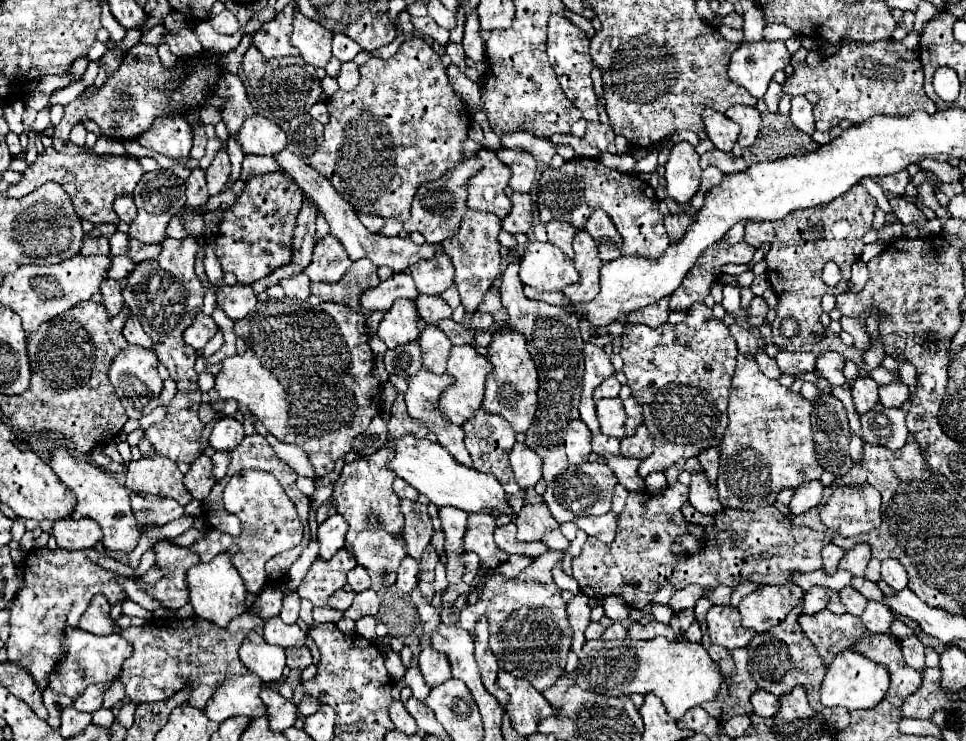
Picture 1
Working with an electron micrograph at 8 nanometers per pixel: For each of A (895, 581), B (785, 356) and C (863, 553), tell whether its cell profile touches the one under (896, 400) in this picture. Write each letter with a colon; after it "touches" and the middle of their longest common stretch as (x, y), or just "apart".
A: apart
B: apart
C: apart

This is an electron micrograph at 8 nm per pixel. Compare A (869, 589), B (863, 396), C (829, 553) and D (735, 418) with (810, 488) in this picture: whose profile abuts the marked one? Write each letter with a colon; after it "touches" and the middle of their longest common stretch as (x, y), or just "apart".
A: apart
B: apart
C: apart
D: touches (806, 482)

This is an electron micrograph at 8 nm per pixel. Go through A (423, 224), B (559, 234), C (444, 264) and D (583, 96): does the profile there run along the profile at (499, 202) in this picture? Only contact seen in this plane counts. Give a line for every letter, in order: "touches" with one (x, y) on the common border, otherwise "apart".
A: touches (469, 180)
B: apart
C: apart
D: apart

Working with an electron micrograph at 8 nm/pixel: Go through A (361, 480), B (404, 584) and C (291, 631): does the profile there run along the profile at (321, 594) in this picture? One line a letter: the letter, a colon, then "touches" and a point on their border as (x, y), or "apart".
A: touches (352, 554)
B: apart
C: apart

